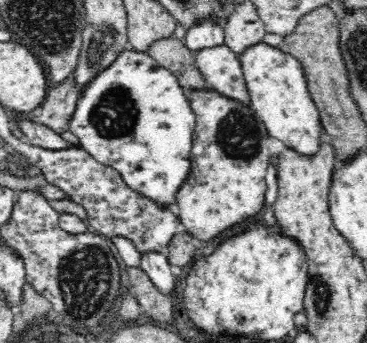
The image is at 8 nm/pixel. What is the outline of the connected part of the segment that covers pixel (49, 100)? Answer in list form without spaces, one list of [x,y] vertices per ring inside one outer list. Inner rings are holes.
[[[72,74],[65,77],[59,84],[47,89],[44,102],[30,115],[26,115],[32,122],[36,122],[52,129],[56,133],[68,131],[68,124],[78,103],[78,88]]]

